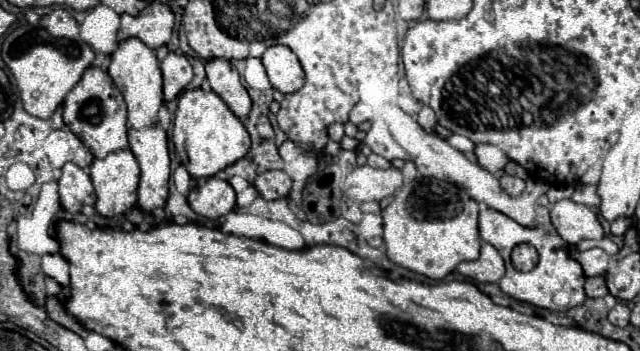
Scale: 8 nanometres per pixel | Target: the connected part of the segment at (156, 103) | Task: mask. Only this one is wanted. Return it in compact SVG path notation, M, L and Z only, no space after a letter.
M137 38L123 40L123 42L119 42L117 52L113 52L113 56L109 56L107 72L127 102L129 126L147 128L147 126L157 124L157 112L159 112L159 106L163 104L163 78L161 78L161 68L155 58L155 52Z

